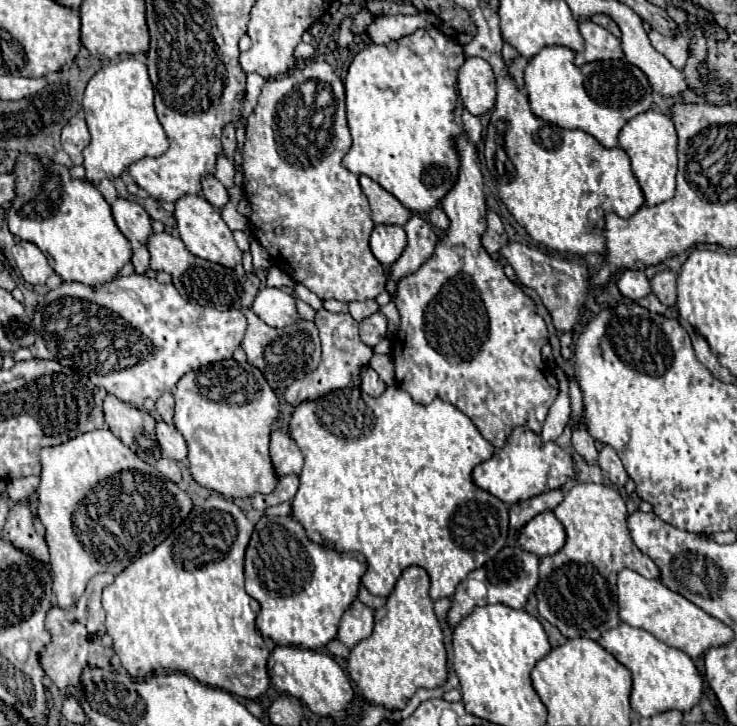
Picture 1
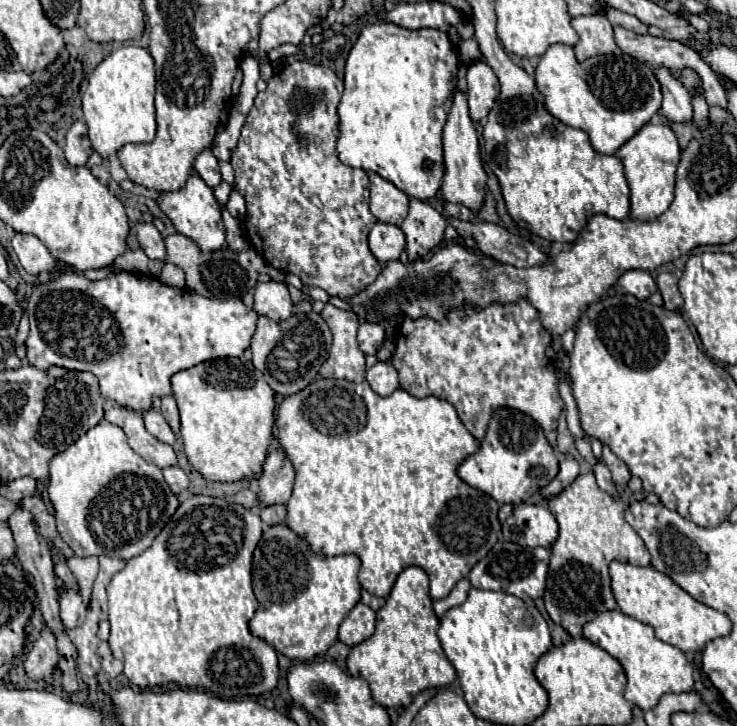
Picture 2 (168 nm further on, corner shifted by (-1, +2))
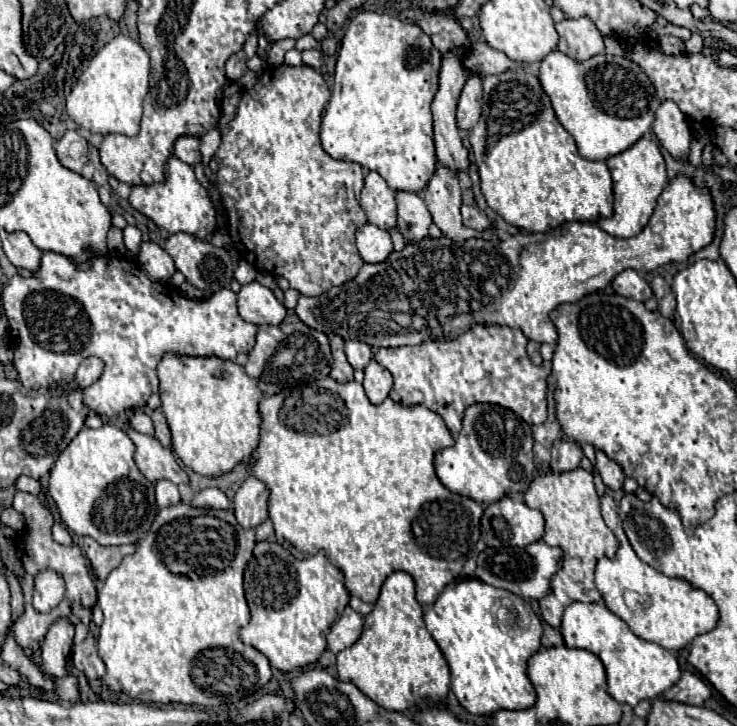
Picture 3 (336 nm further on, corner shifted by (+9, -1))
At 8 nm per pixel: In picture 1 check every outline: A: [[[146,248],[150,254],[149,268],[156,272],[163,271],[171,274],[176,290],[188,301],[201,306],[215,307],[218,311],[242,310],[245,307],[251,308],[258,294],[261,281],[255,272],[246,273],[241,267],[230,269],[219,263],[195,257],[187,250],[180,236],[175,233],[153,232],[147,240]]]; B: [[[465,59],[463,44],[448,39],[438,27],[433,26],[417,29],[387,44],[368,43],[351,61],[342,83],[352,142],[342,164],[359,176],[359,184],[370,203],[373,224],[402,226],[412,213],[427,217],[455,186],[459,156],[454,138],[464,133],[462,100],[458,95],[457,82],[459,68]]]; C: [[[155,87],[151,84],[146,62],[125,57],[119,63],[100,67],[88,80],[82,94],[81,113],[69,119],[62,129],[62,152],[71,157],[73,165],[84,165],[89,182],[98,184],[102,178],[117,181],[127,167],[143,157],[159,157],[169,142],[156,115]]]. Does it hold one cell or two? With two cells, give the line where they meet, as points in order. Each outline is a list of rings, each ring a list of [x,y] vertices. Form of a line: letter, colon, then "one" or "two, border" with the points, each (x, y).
A: one
B: two, border (359, 176), (366, 174), (376, 180), (412, 212)
C: two, border (82, 113), (90, 136), (90, 141), (81, 151), (82, 164)

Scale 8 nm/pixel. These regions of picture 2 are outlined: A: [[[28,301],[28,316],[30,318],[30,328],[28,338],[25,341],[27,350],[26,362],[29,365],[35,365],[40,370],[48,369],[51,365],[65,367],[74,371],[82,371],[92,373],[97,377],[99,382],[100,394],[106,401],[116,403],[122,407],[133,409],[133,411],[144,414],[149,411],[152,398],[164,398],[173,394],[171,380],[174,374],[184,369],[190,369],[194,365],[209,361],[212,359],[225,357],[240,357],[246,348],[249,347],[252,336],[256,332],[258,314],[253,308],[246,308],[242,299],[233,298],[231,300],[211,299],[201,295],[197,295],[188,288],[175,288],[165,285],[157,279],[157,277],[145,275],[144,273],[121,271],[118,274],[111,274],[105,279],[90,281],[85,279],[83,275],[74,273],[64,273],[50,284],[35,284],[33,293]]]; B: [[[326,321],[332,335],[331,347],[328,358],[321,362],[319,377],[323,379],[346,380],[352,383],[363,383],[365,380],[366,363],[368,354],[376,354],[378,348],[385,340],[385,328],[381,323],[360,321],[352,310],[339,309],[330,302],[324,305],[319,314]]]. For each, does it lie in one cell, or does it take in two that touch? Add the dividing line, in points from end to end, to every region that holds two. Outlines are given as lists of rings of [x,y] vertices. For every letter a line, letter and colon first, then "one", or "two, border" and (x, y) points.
A: one
B: two, border (360, 321), (356, 332), (356, 340), (359, 349), (365, 355)

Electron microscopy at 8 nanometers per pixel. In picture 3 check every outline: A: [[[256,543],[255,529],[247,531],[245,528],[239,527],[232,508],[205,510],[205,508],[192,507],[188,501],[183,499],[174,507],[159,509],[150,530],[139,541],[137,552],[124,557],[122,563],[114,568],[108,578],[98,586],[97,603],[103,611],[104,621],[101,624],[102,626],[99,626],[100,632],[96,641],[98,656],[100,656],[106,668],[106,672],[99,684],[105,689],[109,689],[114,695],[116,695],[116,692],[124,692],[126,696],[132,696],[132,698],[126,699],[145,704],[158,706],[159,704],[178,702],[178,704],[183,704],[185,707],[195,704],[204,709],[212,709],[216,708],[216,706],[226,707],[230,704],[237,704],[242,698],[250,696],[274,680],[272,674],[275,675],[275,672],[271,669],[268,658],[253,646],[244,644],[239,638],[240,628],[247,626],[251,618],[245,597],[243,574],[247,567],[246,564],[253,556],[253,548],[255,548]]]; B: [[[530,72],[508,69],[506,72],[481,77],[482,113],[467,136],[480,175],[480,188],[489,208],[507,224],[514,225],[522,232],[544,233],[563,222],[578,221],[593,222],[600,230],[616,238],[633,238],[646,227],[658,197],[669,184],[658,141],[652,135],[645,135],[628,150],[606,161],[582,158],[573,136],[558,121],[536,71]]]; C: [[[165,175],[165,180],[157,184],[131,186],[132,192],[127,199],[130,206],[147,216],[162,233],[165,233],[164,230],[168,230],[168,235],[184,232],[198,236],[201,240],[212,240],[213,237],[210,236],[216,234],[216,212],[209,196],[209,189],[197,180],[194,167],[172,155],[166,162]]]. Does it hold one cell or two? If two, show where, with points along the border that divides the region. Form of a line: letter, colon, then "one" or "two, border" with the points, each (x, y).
A: one
B: two, border (605, 161), (612, 183), (612, 212), (609, 216), (598, 217), (593, 222)
C: one

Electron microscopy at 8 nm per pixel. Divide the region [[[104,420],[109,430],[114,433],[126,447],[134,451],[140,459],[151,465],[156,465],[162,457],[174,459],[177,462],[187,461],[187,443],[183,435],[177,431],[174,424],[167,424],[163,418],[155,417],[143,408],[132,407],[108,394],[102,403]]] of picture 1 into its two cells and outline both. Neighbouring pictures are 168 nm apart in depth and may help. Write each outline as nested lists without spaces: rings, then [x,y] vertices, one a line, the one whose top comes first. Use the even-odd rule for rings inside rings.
[[[108,394],[102,403],[104,420],[109,430],[140,459],[156,465],[162,458],[156,438],[156,417],[143,408],[132,407]]]
[[[156,417],[155,431],[162,457],[174,459],[177,462],[187,461],[187,443],[174,424],[169,425],[163,421],[163,418]]]

